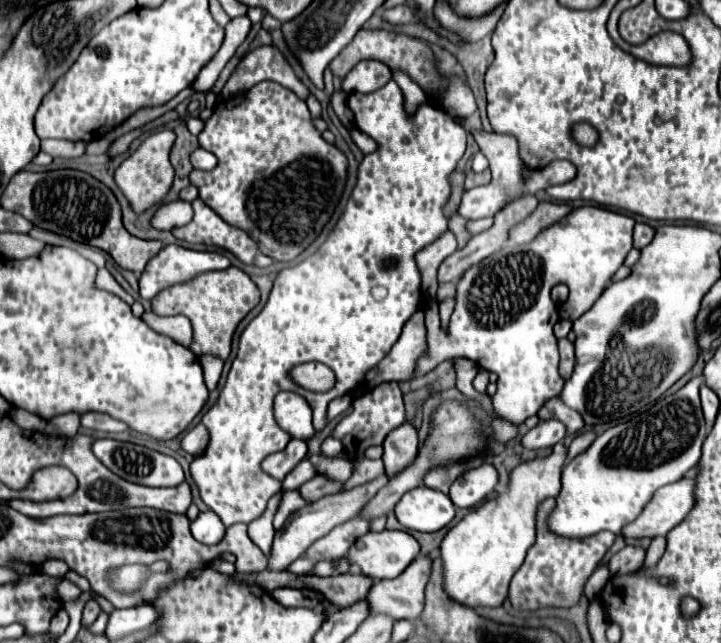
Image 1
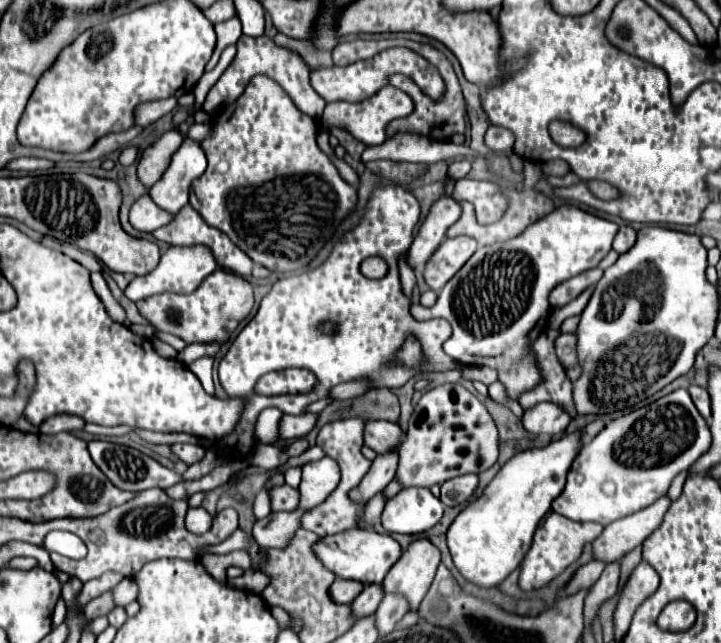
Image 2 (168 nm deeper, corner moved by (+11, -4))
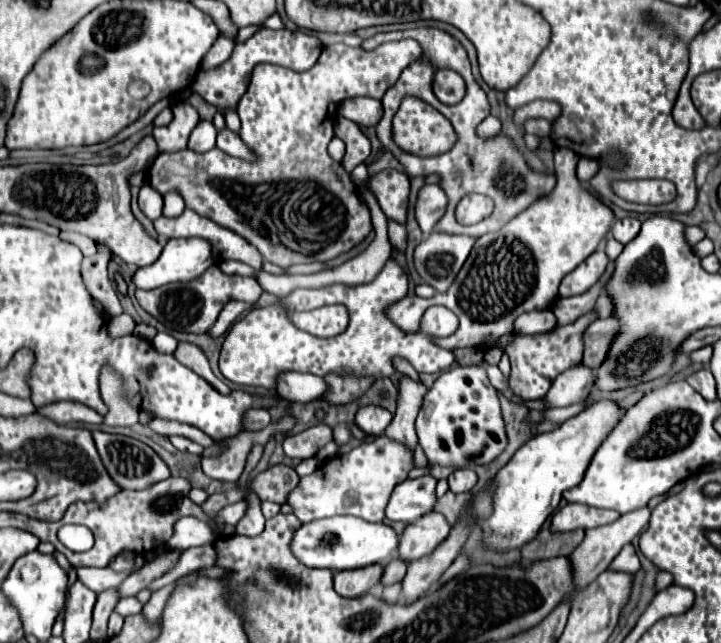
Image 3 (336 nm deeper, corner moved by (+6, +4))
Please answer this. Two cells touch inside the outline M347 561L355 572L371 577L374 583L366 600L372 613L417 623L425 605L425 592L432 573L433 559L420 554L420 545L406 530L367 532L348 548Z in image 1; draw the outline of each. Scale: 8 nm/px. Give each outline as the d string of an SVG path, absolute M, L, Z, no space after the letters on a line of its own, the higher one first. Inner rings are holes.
M386 529L379 532L370 531L357 538L357 541L348 548L346 558L355 572L377 581L397 578L411 562L416 560L418 555L420 555L420 545L411 534L406 530Z
M418 555L414 562L402 574L394 579L374 581L366 600L372 613L383 613L397 620L410 620L417 623L425 605L425 592L432 573L433 559L426 555Z

